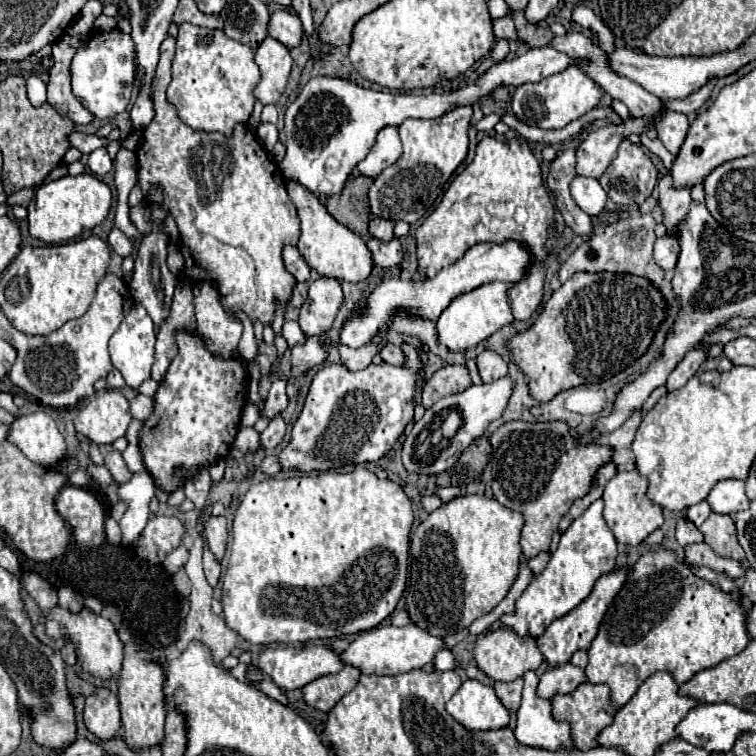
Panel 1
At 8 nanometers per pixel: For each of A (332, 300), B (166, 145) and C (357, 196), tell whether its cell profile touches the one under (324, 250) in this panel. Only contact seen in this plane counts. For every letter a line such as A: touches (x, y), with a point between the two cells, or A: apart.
A: touches (331, 277)
B: touches (296, 212)
C: touches (343, 224)

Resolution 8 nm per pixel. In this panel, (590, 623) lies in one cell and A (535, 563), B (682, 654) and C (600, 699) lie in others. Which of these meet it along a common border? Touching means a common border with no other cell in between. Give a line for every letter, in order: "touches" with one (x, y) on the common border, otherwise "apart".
A: apart
B: touches (607, 609)
C: apart

